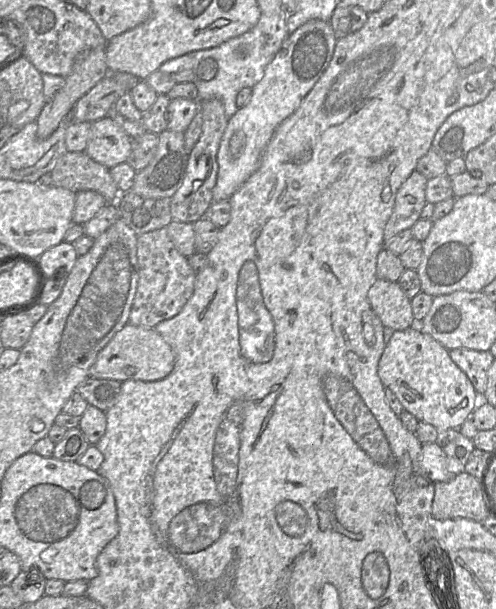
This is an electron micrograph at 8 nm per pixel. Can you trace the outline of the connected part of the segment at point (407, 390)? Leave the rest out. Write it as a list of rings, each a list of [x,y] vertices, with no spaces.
[[[418,325],[394,331],[380,358],[378,375],[384,388],[392,390],[405,410],[413,414],[420,422],[426,422],[436,427],[438,432],[459,429],[466,419],[471,418],[480,402],[480,395],[466,373],[451,359],[449,349],[423,332]]]

